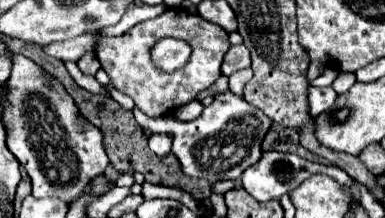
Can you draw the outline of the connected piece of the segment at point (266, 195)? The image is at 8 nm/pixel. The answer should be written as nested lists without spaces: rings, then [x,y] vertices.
[[[272,150],[272,152],[262,152],[260,160],[258,160],[252,168],[248,168],[248,172],[244,172],[244,176],[242,176],[242,186],[244,186],[244,190],[246,190],[250,196],[254,196],[254,198],[260,200],[260,202],[280,200],[284,194],[288,194],[288,192],[292,192],[294,188],[298,188],[298,184],[300,184],[302,180],[306,180],[308,176],[312,176],[312,174],[316,174],[316,172],[318,172],[318,174],[328,174],[328,176],[334,178],[336,182],[352,186],[348,174],[346,174],[344,170],[336,168],[336,166],[316,164],[316,162],[304,160],[304,158],[296,156],[296,154],[274,152],[274,150]]]

